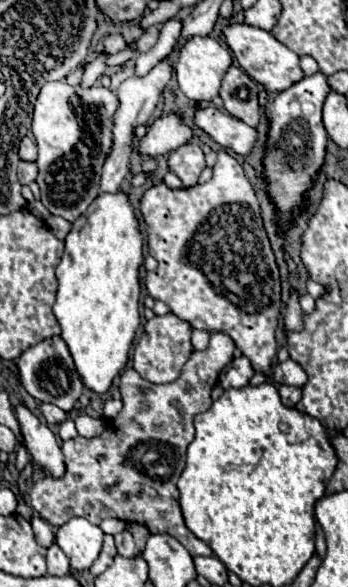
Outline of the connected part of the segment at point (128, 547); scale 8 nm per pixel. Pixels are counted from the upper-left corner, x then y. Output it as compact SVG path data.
M127 530L115 534L115 546L117 546L117 554L121 554L125 558L139 556L139 550L137 550L137 546L135 546L135 542Z

